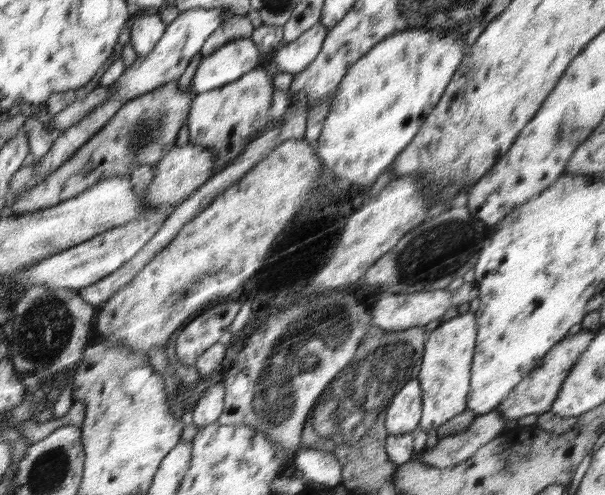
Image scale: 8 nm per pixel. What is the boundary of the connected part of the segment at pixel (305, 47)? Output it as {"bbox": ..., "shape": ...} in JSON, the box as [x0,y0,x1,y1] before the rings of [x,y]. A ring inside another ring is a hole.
{"bbox":[272,21,328,75],"shape":[[[321,21],[296,38],[296,41],[282,45],[272,58],[278,72],[289,72],[293,75],[302,72],[322,50],[327,34],[328,30]]]}

